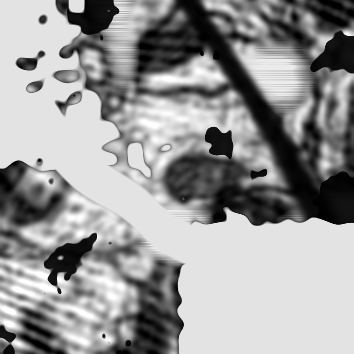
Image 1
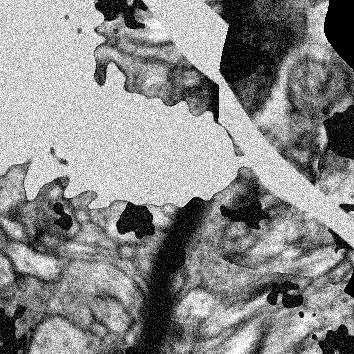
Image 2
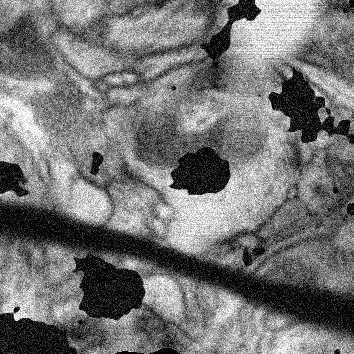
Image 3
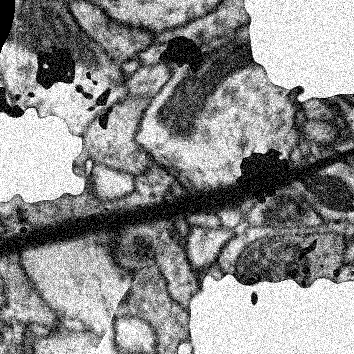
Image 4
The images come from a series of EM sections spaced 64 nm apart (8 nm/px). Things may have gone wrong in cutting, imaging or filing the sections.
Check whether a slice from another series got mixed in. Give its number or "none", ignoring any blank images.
1

